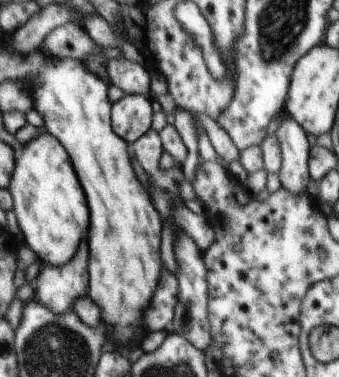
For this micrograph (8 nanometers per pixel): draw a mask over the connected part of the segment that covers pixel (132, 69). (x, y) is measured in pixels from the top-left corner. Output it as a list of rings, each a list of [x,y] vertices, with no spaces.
[[[128,59],[108,60],[108,75],[110,84],[118,86],[126,95],[142,94],[151,96],[149,84],[151,76],[143,65]]]

